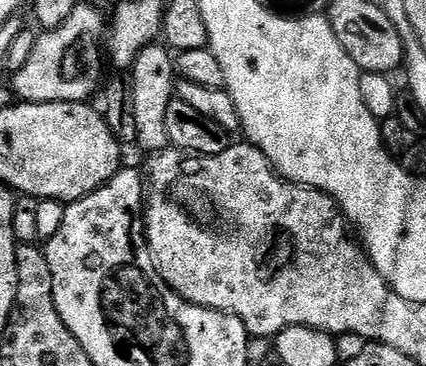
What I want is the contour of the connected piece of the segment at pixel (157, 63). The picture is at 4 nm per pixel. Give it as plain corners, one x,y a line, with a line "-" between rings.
162,43
145,45
128,70
128,80
132,111
136,111
137,148
142,148
146,155
161,153
170,145
168,107
176,100
176,70
171,50

